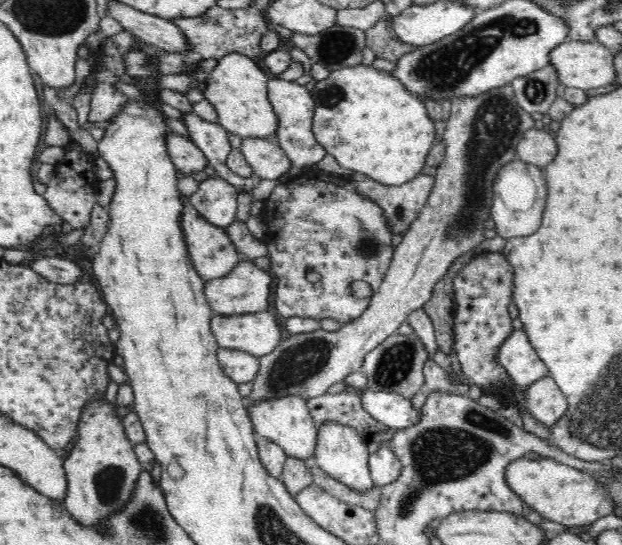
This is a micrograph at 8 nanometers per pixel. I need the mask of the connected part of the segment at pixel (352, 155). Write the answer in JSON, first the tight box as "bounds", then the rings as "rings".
{"bounds":[310,64,437,185],"rings":[[[361,64],[331,70],[326,80],[314,81],[310,132],[343,168],[377,183],[401,185],[422,173],[437,130],[425,104],[415,95],[401,92],[389,78],[384,70]]]}

